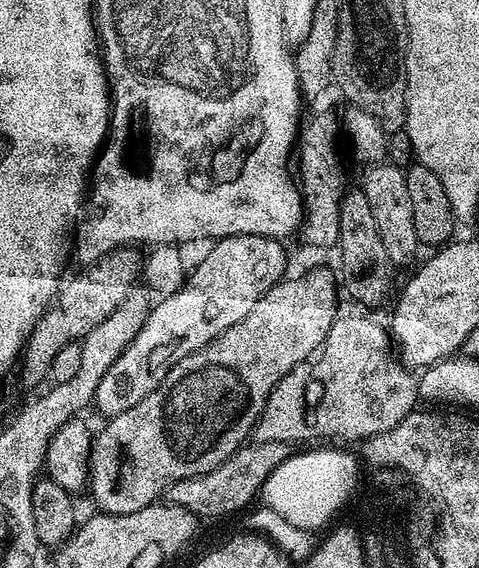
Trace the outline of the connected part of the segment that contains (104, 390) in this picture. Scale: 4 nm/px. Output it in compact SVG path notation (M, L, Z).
M228 236L225 240L215 241L211 245L212 248L200 260L200 265L196 268L196 273L189 275L185 279L184 284L174 294L163 297L159 302L161 304L153 303L151 305L146 322L142 326L142 330L138 330L138 334L134 338L134 342L130 342L130 346L122 352L118 358L118 362L114 364L102 376L102 382L98 382L98 390L96 391L96 399L94 401L95 411L100 411L104 418L111 418L122 414L126 410L130 410L130 406L138 406L138 402L142 402L142 398L146 398L146 394L150 394L154 389L161 384L166 378L166 374L170 374L170 370L174 366L178 366L178 362L182 362L182 358L186 358L190 354L194 354L199 348L204 348L211 342L211 340L218 339L226 330L230 330L230 326L234 326L238 322L242 322L242 318L246 318L246 314L250 314L250 310L254 310L254 306L258 306L258 302L265 296L274 285L279 284L281 280L285 279L286 272L284 267L288 264L288 256L284 253L284 248L279 239L269 238L266 236Z

